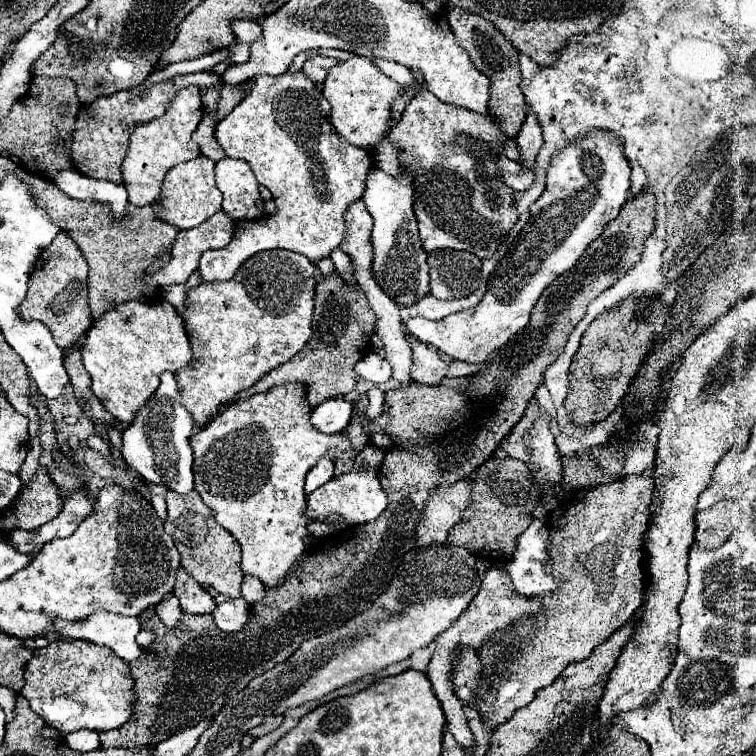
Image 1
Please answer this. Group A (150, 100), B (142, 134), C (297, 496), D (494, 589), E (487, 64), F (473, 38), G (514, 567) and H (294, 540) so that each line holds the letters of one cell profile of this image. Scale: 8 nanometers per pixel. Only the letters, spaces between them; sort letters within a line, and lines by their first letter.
A
B
C H
D
E F
G

